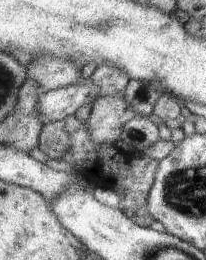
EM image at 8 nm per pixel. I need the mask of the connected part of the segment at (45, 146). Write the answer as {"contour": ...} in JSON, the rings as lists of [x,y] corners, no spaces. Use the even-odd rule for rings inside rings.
{"contour":[[[75,114],[44,125],[40,141],[38,147],[48,158],[63,159],[74,164],[78,172],[94,187],[103,185],[117,192],[121,198],[119,208],[139,225],[151,227],[153,217],[149,213],[147,203],[151,188],[155,183],[157,169],[159,169],[159,160],[141,153],[125,152],[116,146],[99,145],[93,139],[93,133],[89,131],[89,127],[77,119]]]}

